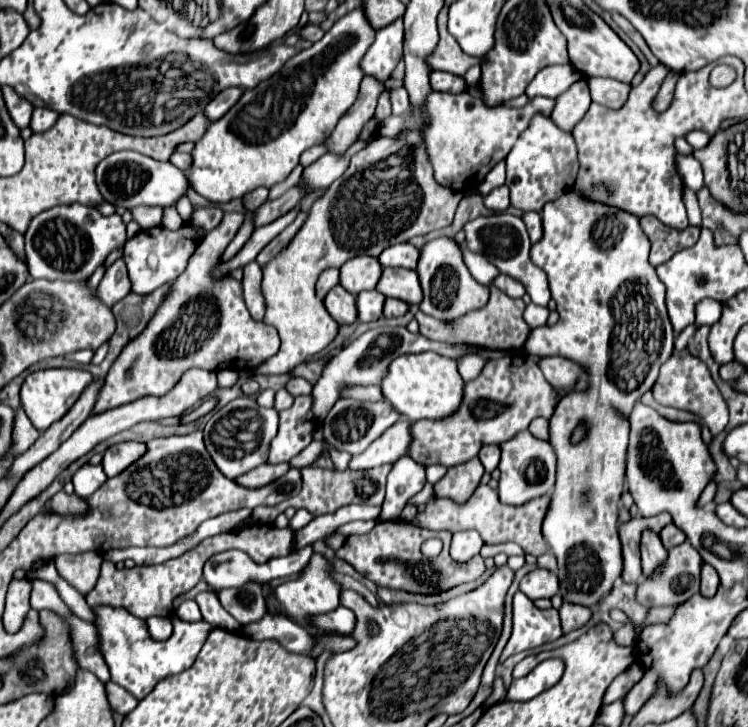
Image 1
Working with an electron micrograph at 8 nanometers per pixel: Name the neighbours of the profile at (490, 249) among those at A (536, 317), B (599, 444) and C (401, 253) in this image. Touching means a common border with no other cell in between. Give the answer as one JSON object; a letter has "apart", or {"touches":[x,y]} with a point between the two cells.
{"A":{"touches":[539,305]},"B":{"touches":[542,270]},"C":"apart"}

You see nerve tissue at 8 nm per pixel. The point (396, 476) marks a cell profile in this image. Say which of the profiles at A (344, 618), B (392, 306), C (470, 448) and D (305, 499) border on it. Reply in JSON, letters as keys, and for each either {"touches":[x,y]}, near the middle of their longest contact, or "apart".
{"A":"apart","B":"apart","C":{"touches":[415,460]},"D":{"touches":[385,485]}}

